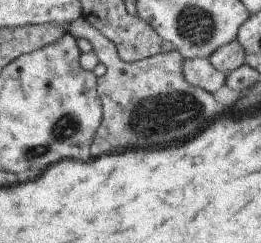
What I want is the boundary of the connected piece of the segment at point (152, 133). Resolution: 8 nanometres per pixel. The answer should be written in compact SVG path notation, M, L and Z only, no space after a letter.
M79 17L69 23L69 33L87 39L95 47L99 60L107 67L107 74L98 79L97 91L104 107L104 123L99 129L92 149L95 157L113 153L117 149L135 147L167 147L183 139L191 139L197 131L223 107L207 91L191 85L185 79L185 57L178 51L157 54L138 62L126 62L117 47L95 25Z

